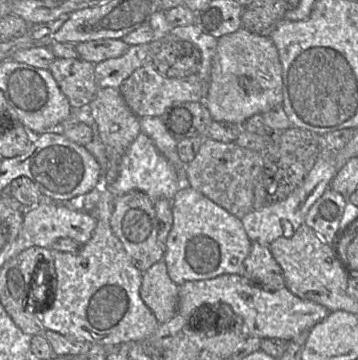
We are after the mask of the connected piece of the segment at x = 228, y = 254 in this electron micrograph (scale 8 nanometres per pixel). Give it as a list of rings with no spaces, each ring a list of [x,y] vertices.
[[[183,185],[174,195],[171,210],[173,222],[164,244],[163,261],[170,279],[176,285],[223,274],[241,275],[241,265],[251,249],[251,241],[241,219],[188,185]]]

